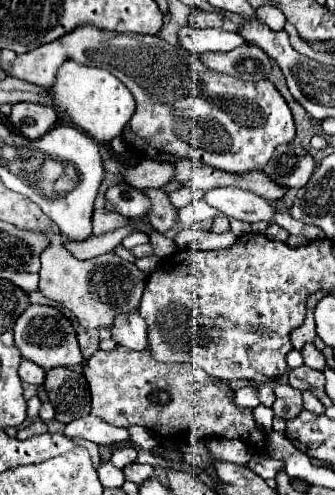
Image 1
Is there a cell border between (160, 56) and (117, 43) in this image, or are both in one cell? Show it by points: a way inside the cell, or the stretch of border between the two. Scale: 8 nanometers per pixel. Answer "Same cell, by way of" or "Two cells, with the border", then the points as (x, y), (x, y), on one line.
Same cell, by way of (135, 57)

